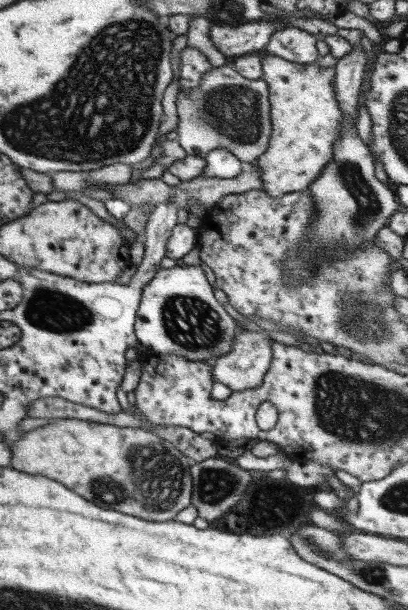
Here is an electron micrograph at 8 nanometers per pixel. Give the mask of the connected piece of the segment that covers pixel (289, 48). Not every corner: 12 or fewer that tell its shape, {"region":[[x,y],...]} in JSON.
{"region":[[289,26],[265,51],[291,63],[320,58],[316,34]]}

